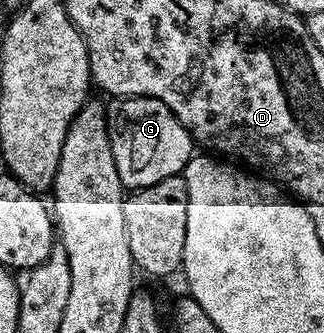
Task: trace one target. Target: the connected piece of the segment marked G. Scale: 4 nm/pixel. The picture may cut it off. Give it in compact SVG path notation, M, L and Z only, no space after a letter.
M123 97L109 102L106 126L116 159L116 171L127 190L137 191L160 183L160 179L179 176L190 162L196 146L190 132L155 97Z

